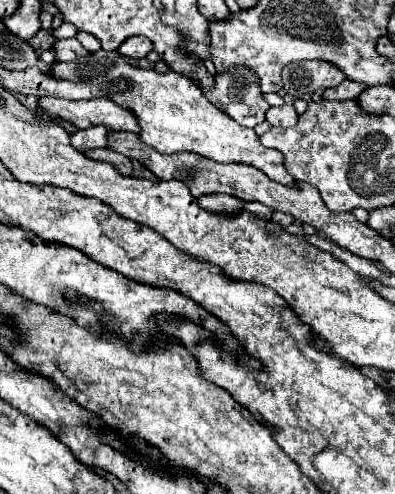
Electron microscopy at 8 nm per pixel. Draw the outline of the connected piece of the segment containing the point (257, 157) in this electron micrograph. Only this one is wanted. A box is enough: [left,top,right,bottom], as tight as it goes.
[51,51,295,187]

